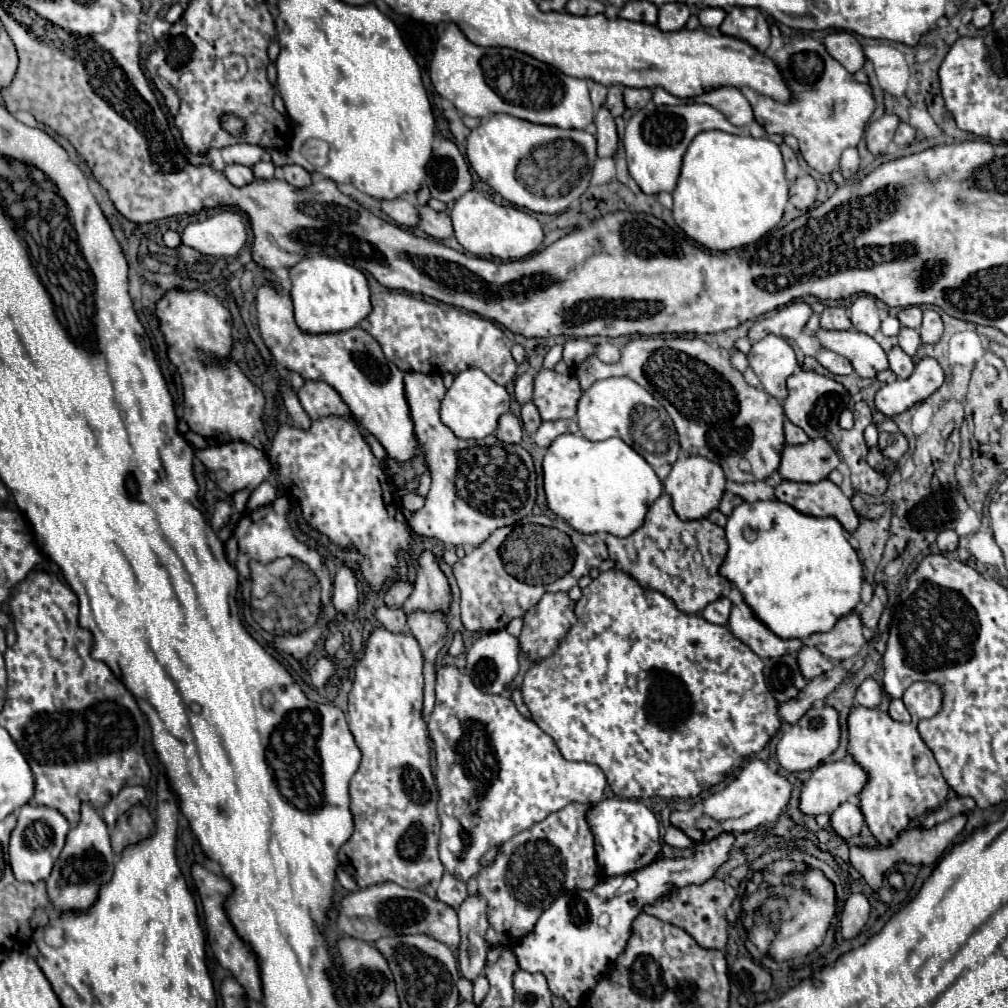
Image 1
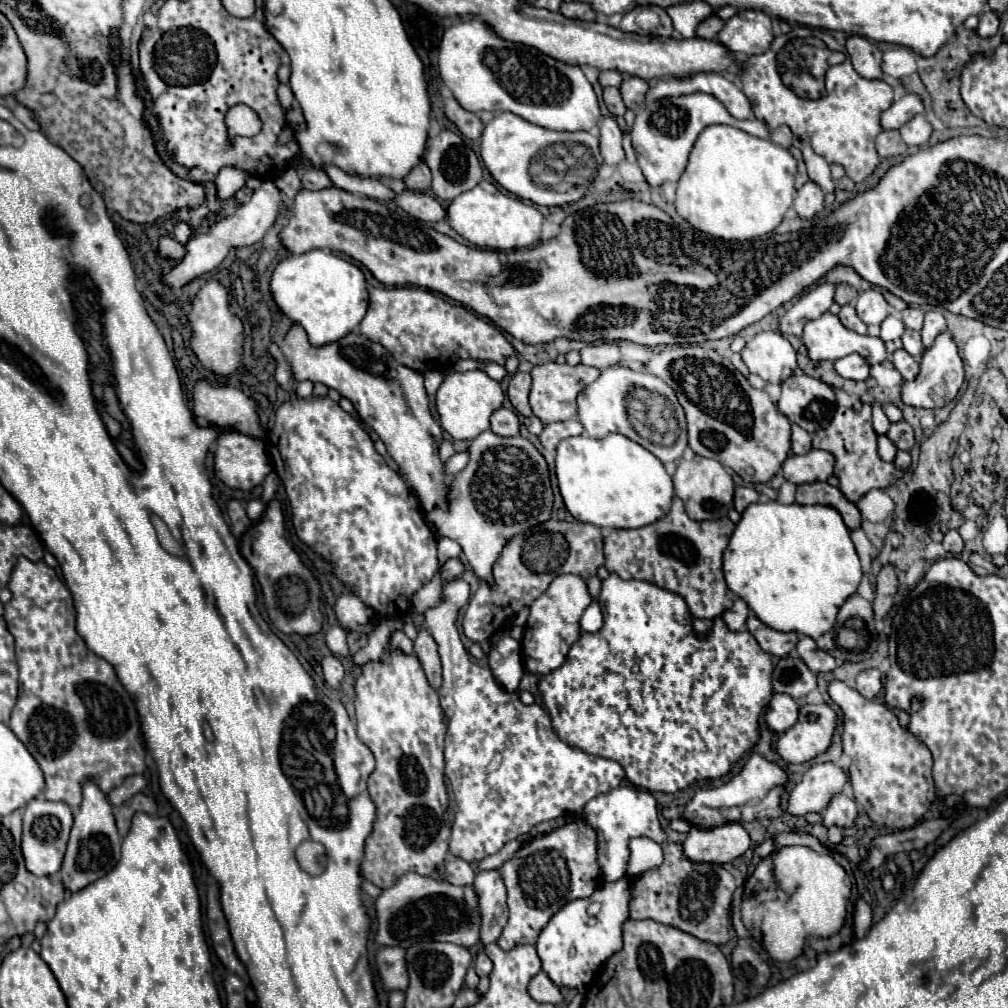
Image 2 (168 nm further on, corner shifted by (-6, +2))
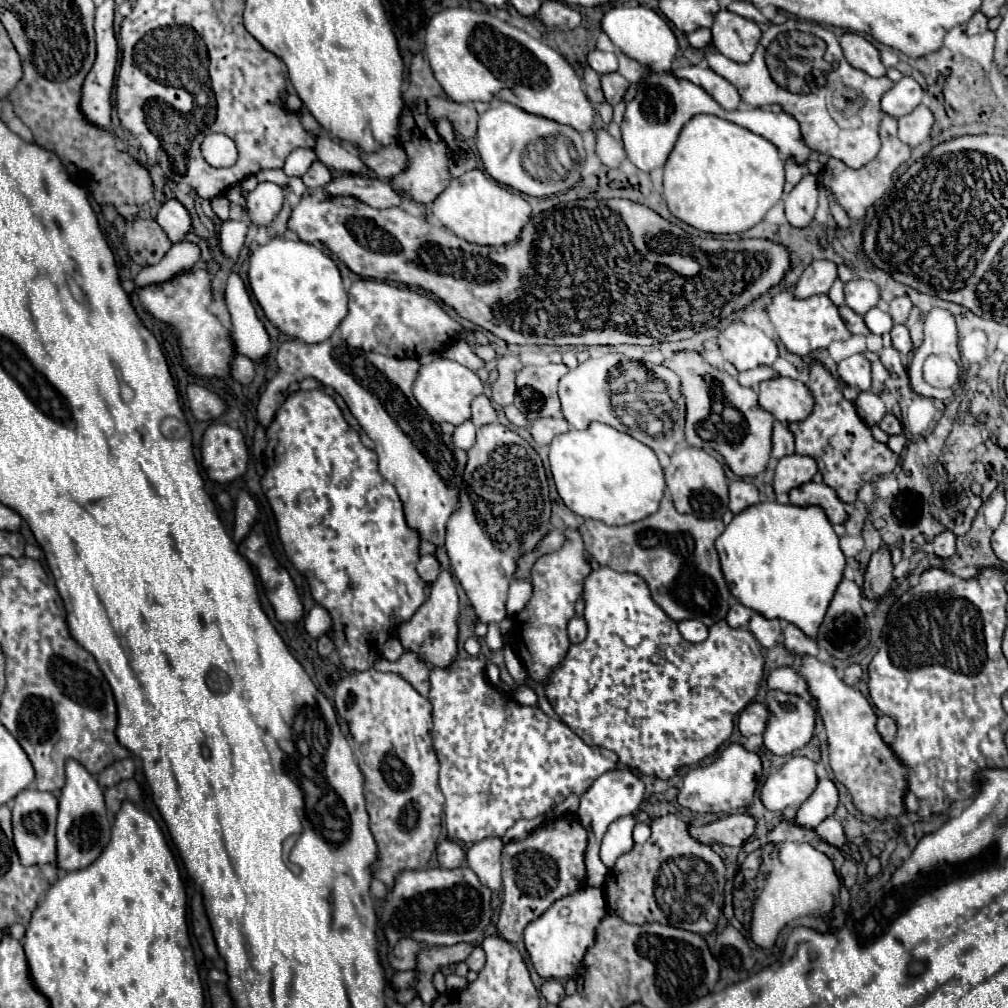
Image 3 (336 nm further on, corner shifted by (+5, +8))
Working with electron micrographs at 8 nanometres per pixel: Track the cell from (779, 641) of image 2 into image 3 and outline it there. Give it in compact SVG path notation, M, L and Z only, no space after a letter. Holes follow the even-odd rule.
M753 613L753 617L749 619L749 631L767 649L775 647L777 641L781 639L781 633L783 633L781 623L777 619L765 619L759 613Z

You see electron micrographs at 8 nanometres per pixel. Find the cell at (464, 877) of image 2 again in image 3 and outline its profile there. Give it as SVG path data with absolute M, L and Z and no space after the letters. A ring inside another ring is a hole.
M445 839L437 845L437 861L445 869L457 869L465 861L465 851L455 841Z

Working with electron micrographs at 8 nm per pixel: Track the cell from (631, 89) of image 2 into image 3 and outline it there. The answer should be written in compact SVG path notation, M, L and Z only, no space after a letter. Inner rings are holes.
M609 73L601 77L601 85L603 85L603 93L607 103L617 105L619 101L623 101L625 91L629 89L629 81L625 77L621 77L619 73Z

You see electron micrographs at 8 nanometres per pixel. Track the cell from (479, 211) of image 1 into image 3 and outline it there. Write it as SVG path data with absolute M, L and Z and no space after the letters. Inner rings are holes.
M473 169L453 179L433 201L435 219L457 237L477 245L505 245L519 239L519 233L531 219L531 205L517 193L501 187L483 171Z

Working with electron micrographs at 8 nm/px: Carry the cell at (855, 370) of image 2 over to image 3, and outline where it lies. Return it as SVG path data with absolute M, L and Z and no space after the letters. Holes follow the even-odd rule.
M851 355L839 361L837 373L851 387L859 387L861 391L871 389L871 363L863 355Z

